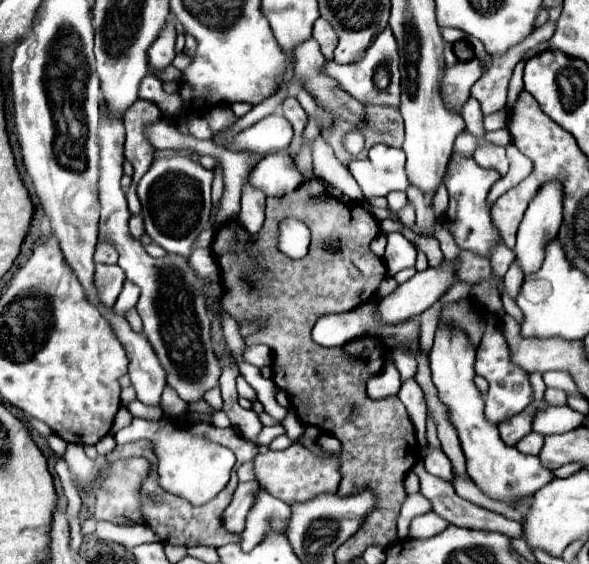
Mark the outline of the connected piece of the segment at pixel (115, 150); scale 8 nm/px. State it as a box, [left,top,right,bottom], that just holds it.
[98,101,220,403]

